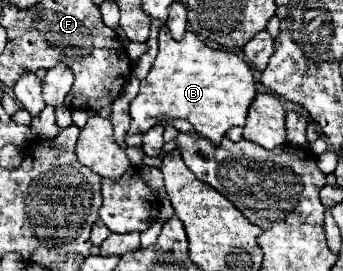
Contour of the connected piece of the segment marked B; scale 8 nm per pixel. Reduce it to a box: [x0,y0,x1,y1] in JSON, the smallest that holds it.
[125,27,257,143]

